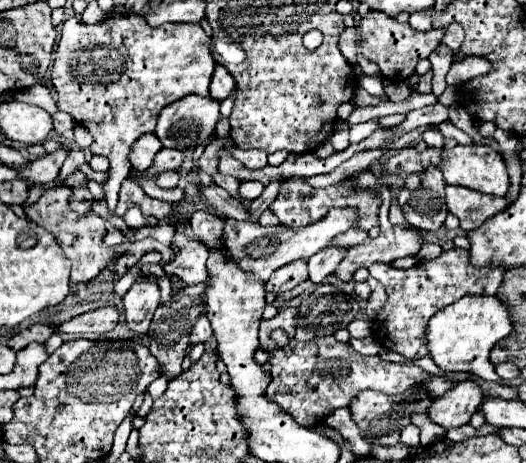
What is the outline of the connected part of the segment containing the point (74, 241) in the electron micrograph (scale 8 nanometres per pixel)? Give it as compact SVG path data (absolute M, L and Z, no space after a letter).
M70 188L46 190L36 204L30 204L26 208L26 216L38 226L50 230L58 238L66 258L70 258L72 262L70 282L90 282L98 276L102 268L106 268L108 262L112 262L112 250L104 248L106 226L102 224L102 218L98 218L94 212L90 212L90 218L78 218L78 214L72 214L68 198L70 198Z

